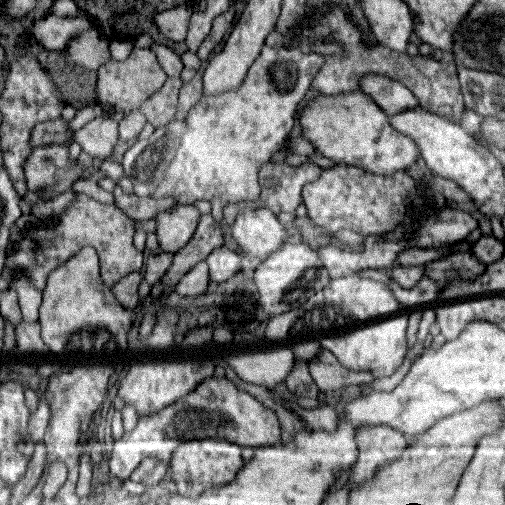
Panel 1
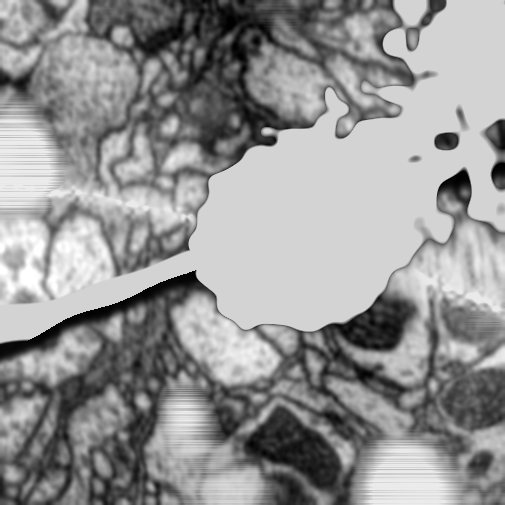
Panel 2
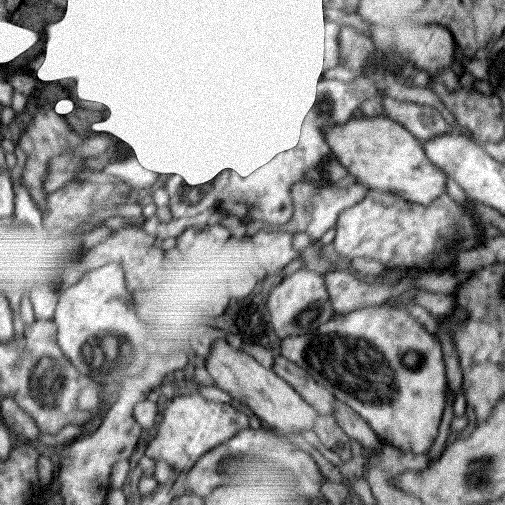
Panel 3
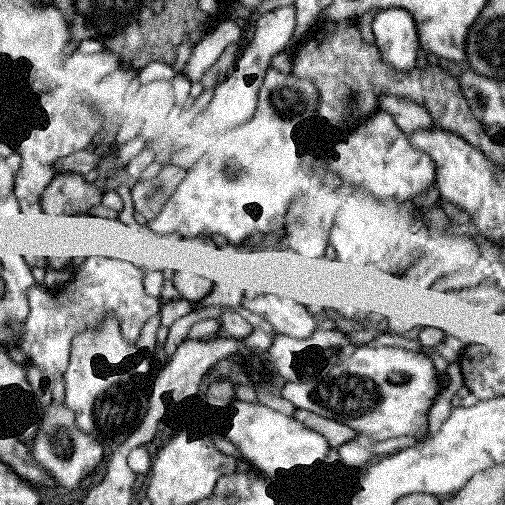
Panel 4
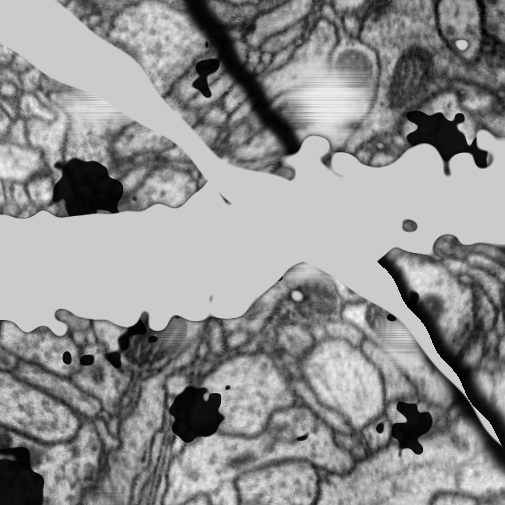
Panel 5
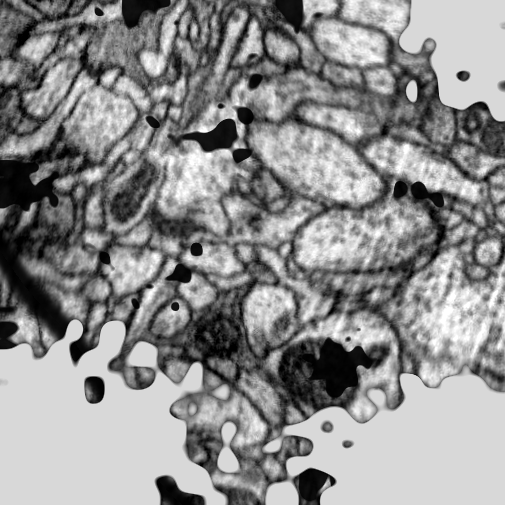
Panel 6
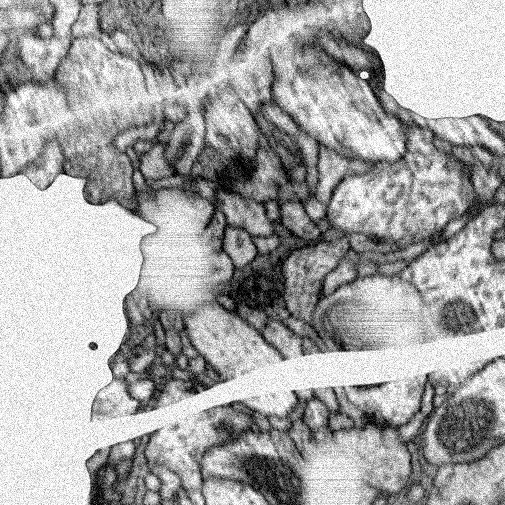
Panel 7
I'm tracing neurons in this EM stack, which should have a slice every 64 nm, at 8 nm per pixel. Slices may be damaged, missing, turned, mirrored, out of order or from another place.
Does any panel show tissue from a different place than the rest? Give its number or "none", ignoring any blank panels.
none

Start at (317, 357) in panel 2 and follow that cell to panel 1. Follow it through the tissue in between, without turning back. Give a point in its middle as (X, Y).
(300, 383)

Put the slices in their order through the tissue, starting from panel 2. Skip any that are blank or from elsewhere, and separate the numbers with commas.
2, 7, 6, 3, 1, 4, 5

